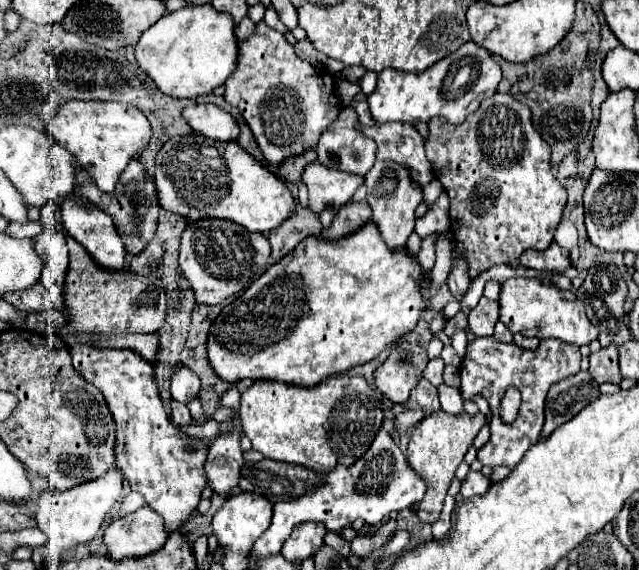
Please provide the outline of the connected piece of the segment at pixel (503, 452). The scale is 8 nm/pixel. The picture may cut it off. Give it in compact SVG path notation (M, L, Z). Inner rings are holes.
M475 338L469 346L467 346L467 354L461 362L461 368L459 368L459 376L461 376L461 396L464 400L471 401L475 395L481 395L487 402L489 402L489 408L491 408L491 438L489 442L479 450L477 454L477 460L483 464L483 466L517 466L519 460L523 458L523 454L533 446L537 444L539 440L539 434L541 434L541 428L543 428L543 408L545 408L545 396L547 396L547 390L567 378L567 376L573 376L579 372L579 360L581 360L581 354L579 354L579 348L577 346L571 346L571 344L565 344L565 342L559 342L555 338L549 338L549 340L541 340L539 348L537 350L521 350L519 346L515 344L503 344L495 338ZM509 386L515 386L519 388L521 392L521 410L519 410L519 416L513 424L505 424L501 418L499 418L499 402L505 394L505 390Z

